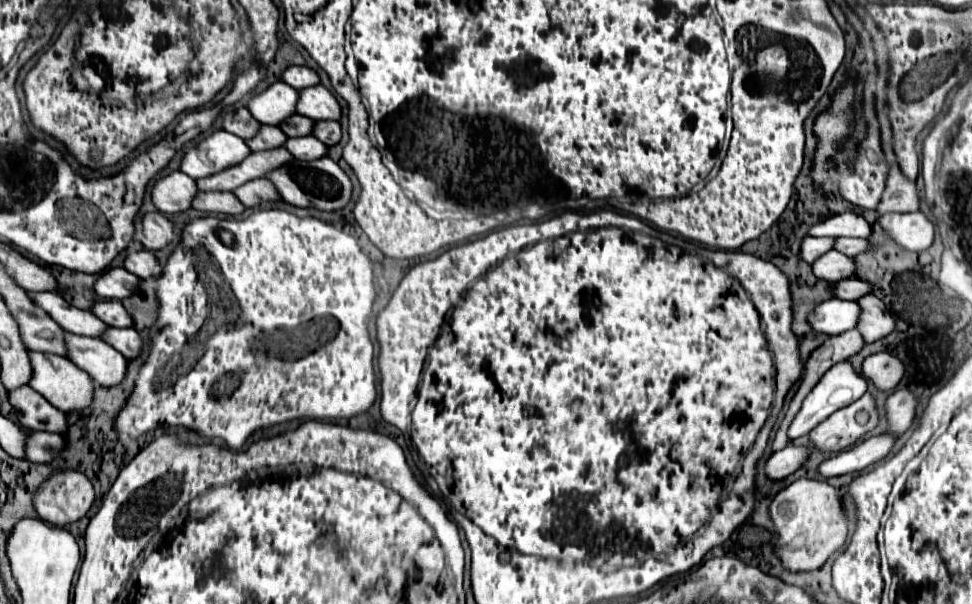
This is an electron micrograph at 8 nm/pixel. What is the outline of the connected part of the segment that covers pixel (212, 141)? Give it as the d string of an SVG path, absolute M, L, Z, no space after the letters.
M218 129L212 135L198 141L196 147L184 151L180 171L190 175L192 179L200 179L214 175L226 167L232 167L248 155L250 149L246 147L244 139Z

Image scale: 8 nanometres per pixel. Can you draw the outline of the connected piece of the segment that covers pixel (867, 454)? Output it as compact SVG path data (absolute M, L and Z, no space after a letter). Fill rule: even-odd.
M870 437L866 441L860 441L856 445L852 445L850 449L844 449L840 453L836 453L834 457L828 457L820 467L818 473L828 479L828 477L836 477L836 475L844 475L844 473L854 473L854 471L862 471L868 465L884 459L890 451L890 447L894 445L894 437Z

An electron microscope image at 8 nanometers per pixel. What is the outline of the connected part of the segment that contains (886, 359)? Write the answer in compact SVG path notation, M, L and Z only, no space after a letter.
M876 353L864 359L862 377L872 381L878 391L892 391L904 375L904 365L890 353Z

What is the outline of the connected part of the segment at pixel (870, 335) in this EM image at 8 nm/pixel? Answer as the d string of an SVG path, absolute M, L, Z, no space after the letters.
M866 295L866 297L860 297L858 303L862 313L860 313L856 329L862 333L866 343L874 343L886 337L894 329L894 319L878 297Z

